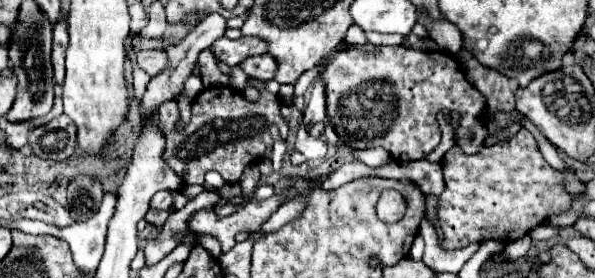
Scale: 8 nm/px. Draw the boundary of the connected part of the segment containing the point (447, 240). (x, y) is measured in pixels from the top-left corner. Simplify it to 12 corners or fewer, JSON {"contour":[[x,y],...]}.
{"contour":[[520,129],[442,159],[446,249],[510,243],[570,209]]}

